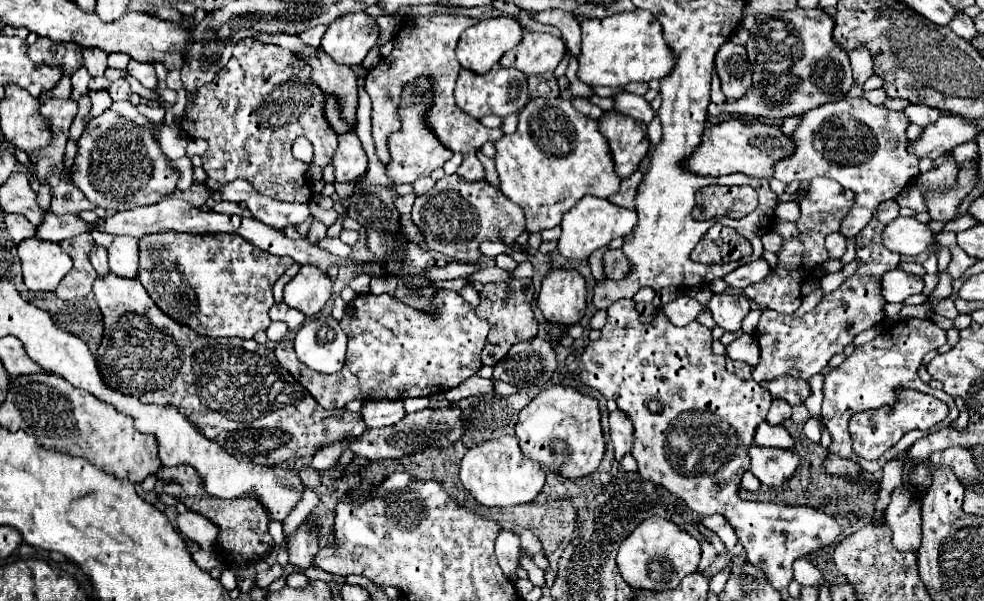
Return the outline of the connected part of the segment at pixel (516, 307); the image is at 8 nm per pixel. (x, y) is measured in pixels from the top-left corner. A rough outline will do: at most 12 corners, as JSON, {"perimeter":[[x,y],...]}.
{"perimeter":[[532,279],[486,283],[476,315],[490,323],[482,363],[538,335]]}

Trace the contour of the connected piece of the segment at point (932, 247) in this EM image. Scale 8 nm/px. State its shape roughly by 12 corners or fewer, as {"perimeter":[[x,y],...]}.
{"perimeter":[[896,217],[884,245],[900,255],[938,251],[928,225]]}

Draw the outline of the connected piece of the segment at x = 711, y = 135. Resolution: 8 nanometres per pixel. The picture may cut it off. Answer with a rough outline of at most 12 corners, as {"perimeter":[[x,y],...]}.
{"perimeter":[[728,119],[704,129],[694,175],[772,177],[792,155],[780,127]]}

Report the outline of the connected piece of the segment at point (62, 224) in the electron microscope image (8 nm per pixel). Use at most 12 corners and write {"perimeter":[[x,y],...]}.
{"perimeter":[[46,213],[34,237],[70,239],[88,225],[78,215]]}

